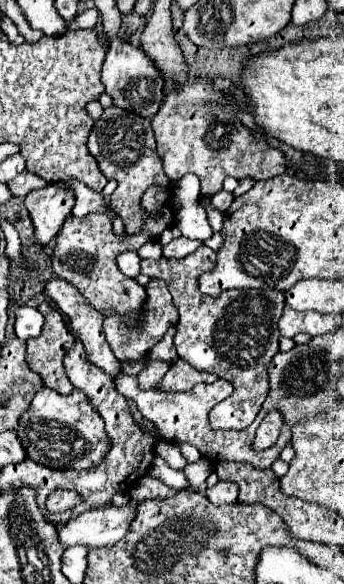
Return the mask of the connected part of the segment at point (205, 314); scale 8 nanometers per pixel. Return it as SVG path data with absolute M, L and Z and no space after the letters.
M198 247L184 259L142 259L140 273L168 283L174 305L180 313L176 323L174 345L178 357L188 361L194 369L210 371L234 385L234 393L220 401L210 411L212 429L246 429L258 415L262 401L268 395L268 365L278 353L278 319L284 309L284 293L264 289L234 289L220 293L220 297L206 297L198 293L198 277L214 269L214 251Z

